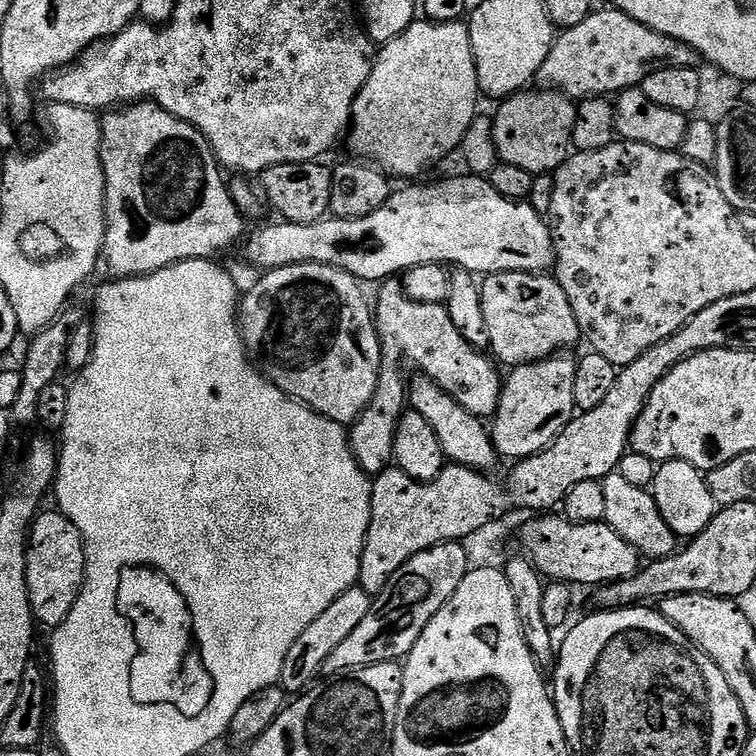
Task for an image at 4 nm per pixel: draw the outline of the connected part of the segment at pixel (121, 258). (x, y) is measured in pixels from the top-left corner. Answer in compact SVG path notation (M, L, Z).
M141 102L121 106L103 117L100 161L104 171L102 268L109 272L112 280L146 276L183 260L206 260L213 255L211 252L224 252L245 239L245 217L234 202L229 181L224 181L225 173L206 138L195 126L156 104Z

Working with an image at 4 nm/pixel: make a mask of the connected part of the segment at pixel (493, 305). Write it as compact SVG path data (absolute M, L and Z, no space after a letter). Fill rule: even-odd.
M493 272L483 277L480 297L482 314L486 318L488 348L501 365L533 364L563 353L571 344L581 343L578 318L574 318L574 310L570 310L570 298L566 298L566 290L562 290L560 283L551 275L539 272Z

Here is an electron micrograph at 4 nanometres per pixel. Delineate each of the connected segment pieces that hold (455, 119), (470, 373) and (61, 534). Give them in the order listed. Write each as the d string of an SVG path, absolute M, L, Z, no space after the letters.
M427 18L417 19L409 28L402 30L398 38L377 51L370 78L366 78L352 107L352 119L346 132L348 148L356 155L353 157L363 158L389 177L423 177L420 175L431 164L459 149L466 138L466 130L470 130L476 120L476 107L480 100L482 93L467 23L438 24Z
M396 278L383 281L379 288L376 300L374 296L374 319L382 349L380 377L374 398L370 398L366 410L348 432L354 458L359 462L360 469L372 478L389 467L396 427L406 411L406 380L400 377L400 359L403 356L416 367L417 373L430 377L442 390L446 390L446 394L450 394L476 417L495 417L502 391L501 369L491 355L466 342L466 338L458 334L458 326L454 326L444 304L409 300L405 295L404 284Z
M58 510L51 511L41 511L32 521L26 554L26 586L33 621L55 630L70 614L84 581L84 539L70 518Z

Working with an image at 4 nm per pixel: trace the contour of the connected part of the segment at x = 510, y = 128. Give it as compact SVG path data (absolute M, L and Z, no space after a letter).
M525 90L507 97L492 120L492 137L496 143L497 157L510 166L518 166L533 174L552 174L566 162L574 148L572 135L576 129L577 105L563 92L555 90Z

